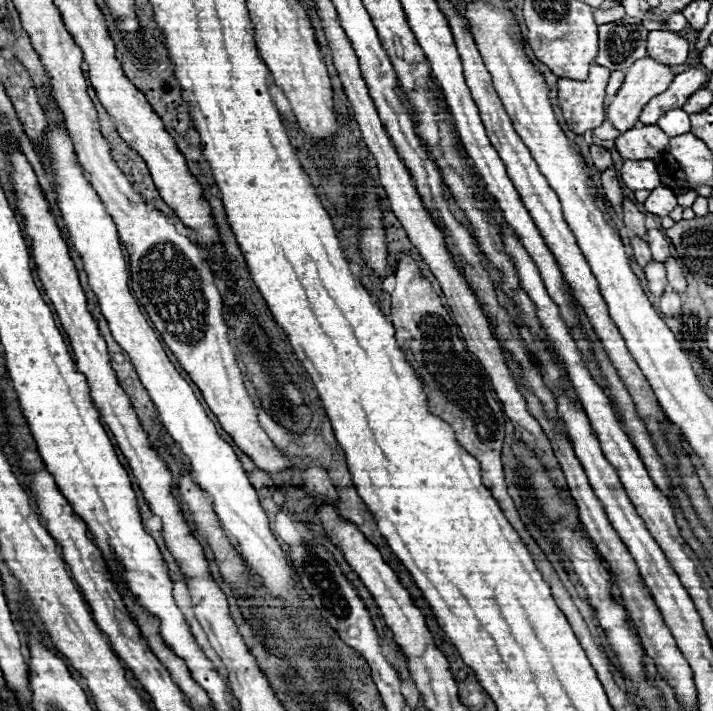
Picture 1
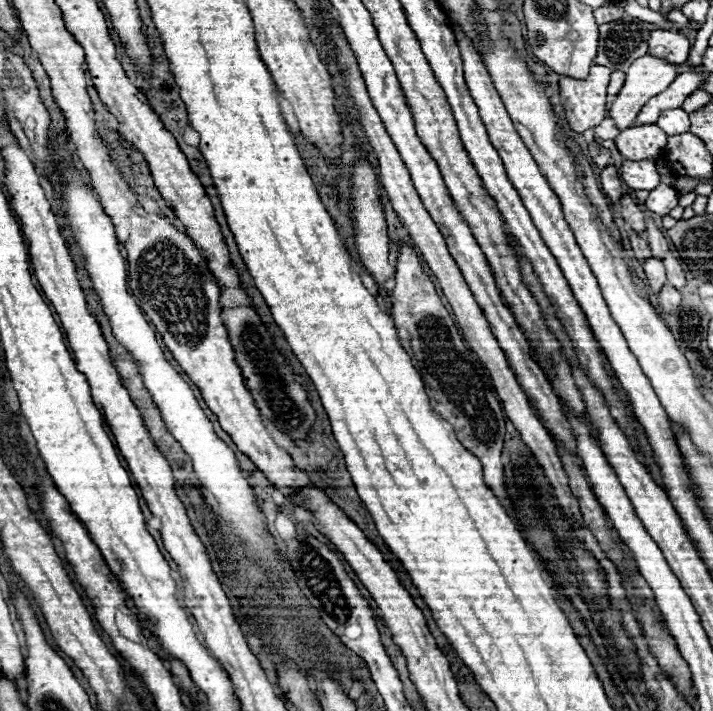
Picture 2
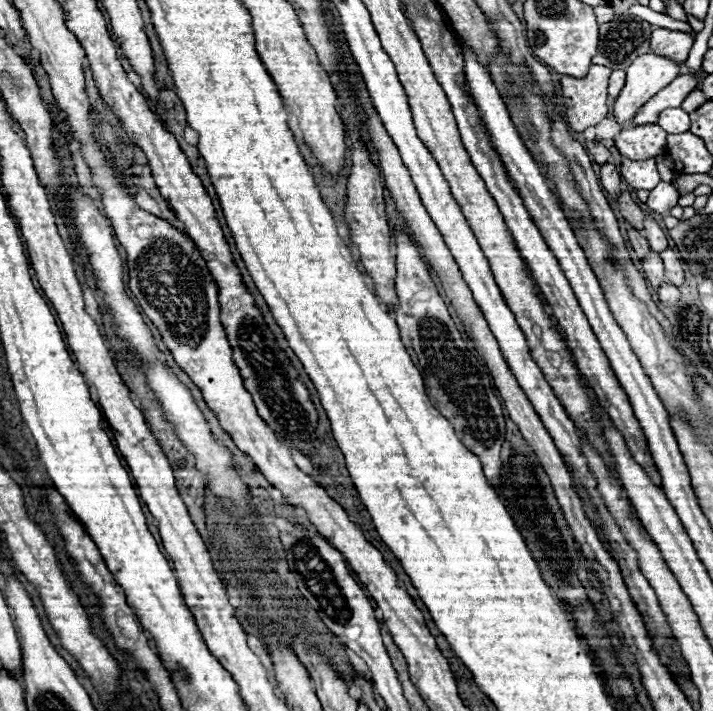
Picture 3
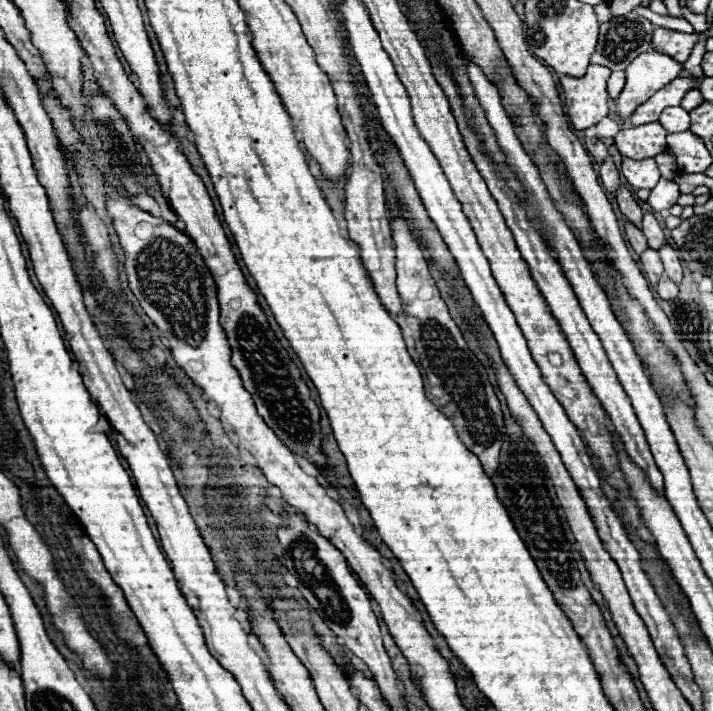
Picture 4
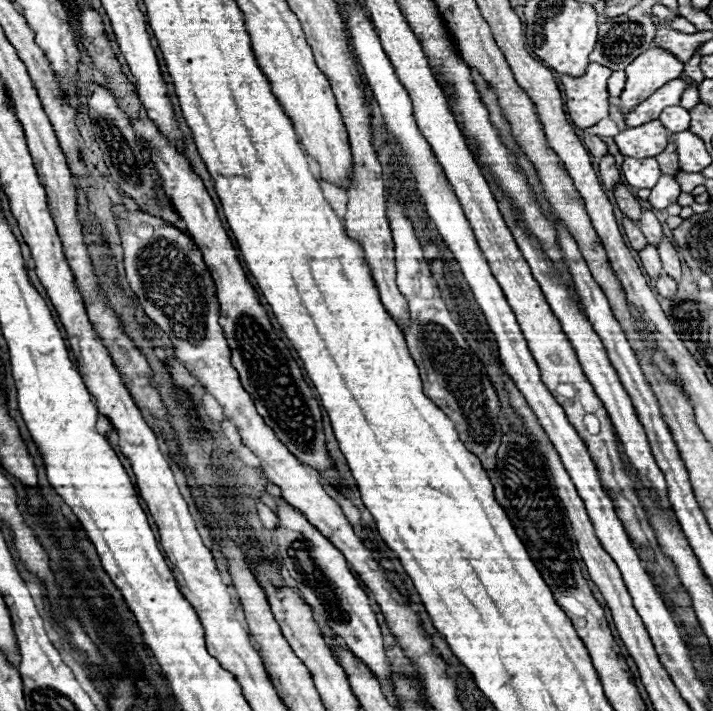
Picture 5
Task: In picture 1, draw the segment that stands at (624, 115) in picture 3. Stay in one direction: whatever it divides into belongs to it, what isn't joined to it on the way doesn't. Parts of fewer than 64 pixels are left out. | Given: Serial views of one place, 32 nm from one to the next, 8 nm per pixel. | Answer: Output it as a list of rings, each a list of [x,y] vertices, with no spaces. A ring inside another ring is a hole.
[[[640,58],[636,60],[628,72],[626,72],[626,80],[622,84],[622,88],[618,90],[618,94],[614,96],[614,100],[610,102],[608,110],[606,110],[606,120],[622,134],[626,130],[630,130],[632,126],[636,126],[640,112],[644,110],[644,106],[648,104],[648,100],[652,100],[652,96],[658,96],[660,92],[664,92],[664,88],[668,88],[668,84],[672,84],[672,68],[664,66],[660,62],[654,62],[652,58]]]

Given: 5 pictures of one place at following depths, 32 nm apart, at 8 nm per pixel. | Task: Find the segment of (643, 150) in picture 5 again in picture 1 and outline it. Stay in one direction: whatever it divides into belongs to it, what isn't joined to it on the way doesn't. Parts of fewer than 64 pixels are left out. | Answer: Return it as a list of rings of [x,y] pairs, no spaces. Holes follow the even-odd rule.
[[[636,126],[616,138],[624,160],[654,160],[668,150],[670,138],[658,126]]]

